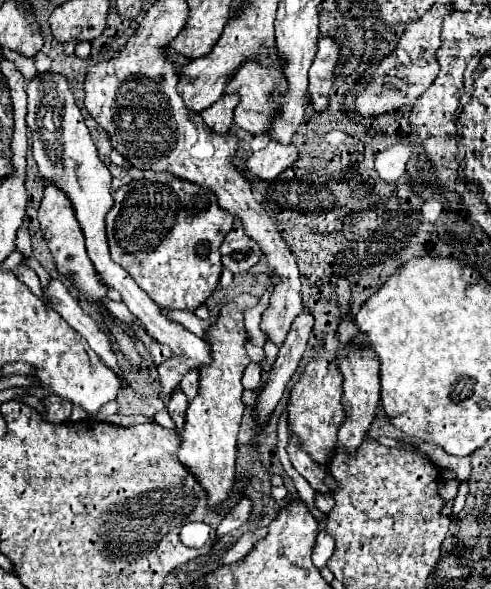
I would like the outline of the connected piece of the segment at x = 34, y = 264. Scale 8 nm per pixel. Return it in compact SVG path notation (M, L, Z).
M26 258L25 263L37 273L42 289L43 287L47 287L49 281L51 280L51 277L40 265L40 263L33 258Z

